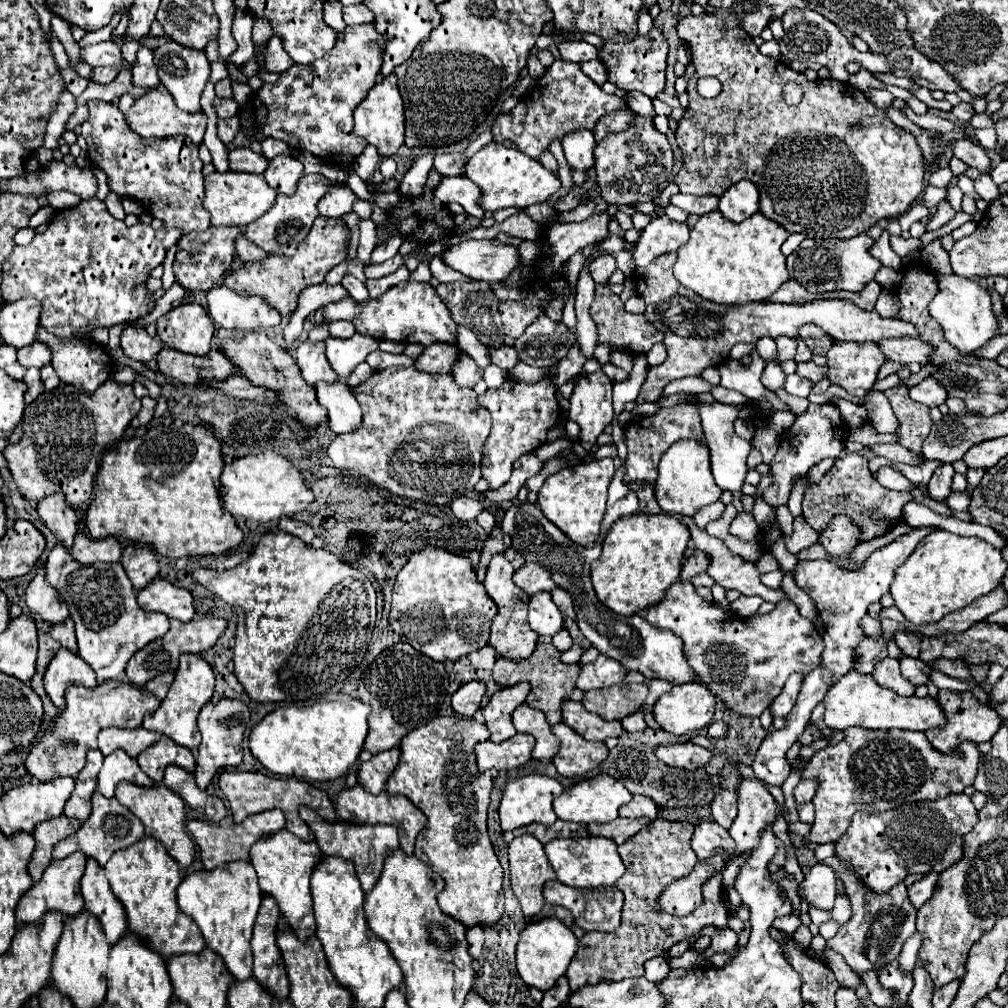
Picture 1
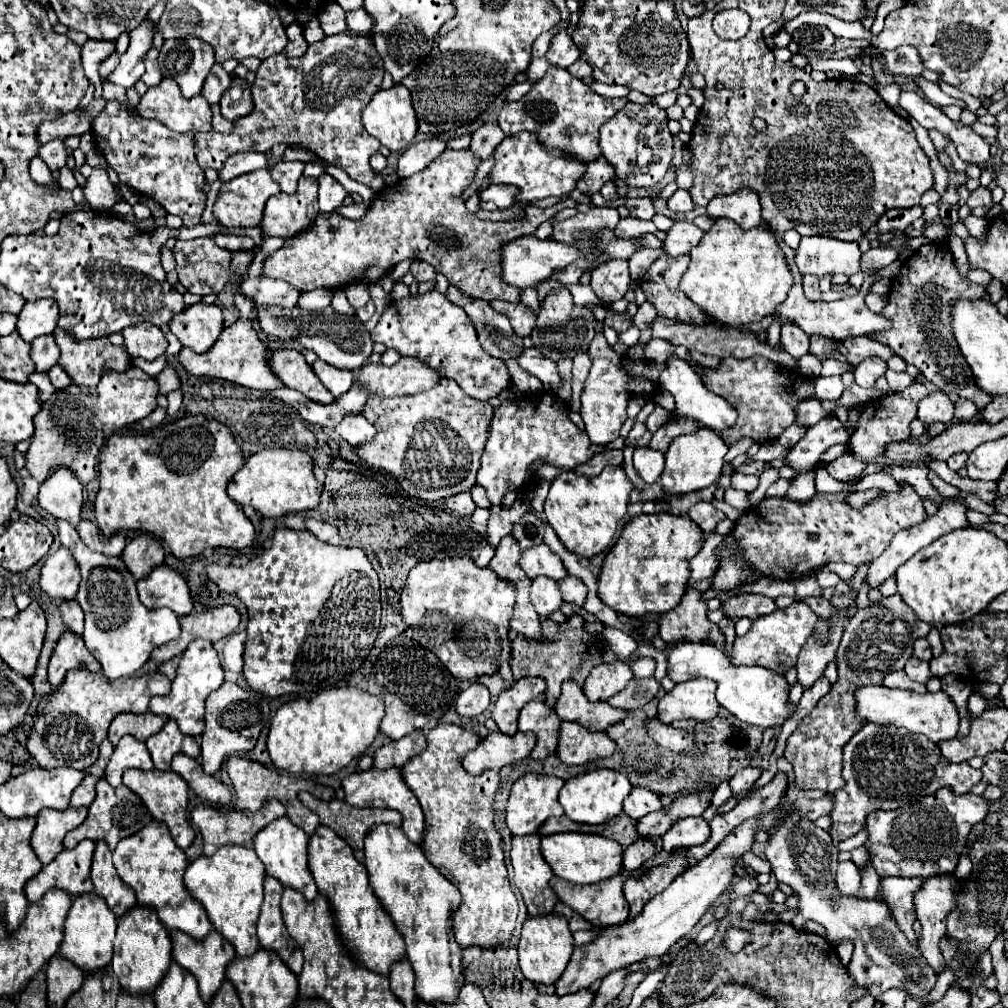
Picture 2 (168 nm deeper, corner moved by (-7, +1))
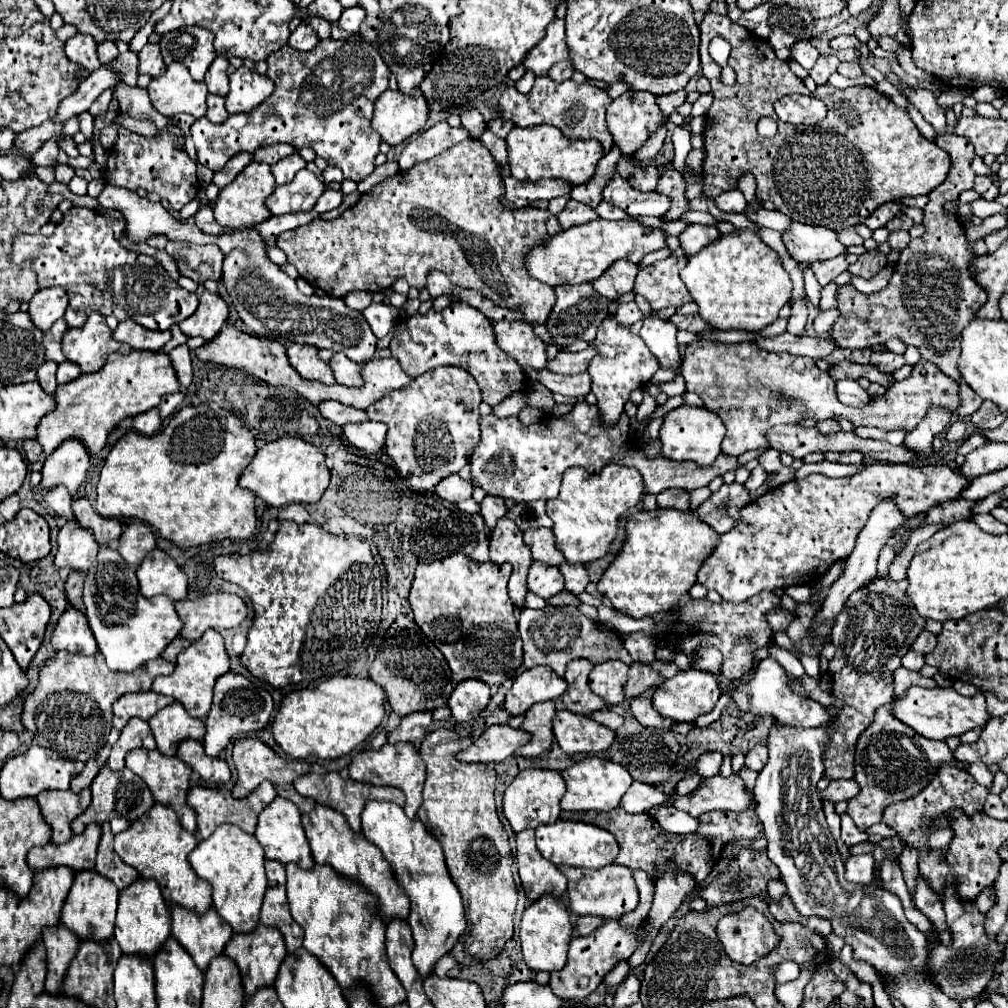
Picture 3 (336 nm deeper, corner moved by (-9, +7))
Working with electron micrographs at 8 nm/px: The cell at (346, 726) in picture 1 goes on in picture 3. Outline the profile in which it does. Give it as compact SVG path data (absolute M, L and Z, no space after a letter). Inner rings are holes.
M352 675L320 679L317 684L292 691L282 699L272 733L282 751L294 759L306 759L310 755L336 759L350 753L382 723L384 699L384 689L372 679Z

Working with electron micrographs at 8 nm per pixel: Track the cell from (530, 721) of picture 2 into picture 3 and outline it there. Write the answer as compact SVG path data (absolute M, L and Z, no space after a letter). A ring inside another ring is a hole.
M554 701L536 703L526 711L526 717L524 717L524 723L520 725L520 729L528 731L532 735L532 739L524 747L520 747L514 755L538 757L540 753L544 753L552 745L552 741L554 741L554 735L552 735L554 713L556 713Z

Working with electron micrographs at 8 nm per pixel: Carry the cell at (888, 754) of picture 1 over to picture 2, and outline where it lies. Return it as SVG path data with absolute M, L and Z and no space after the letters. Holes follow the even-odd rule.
M866 723L844 745L844 769L842 777L846 785L832 793L834 809L830 811L832 825L828 833L834 843L848 839L864 827L866 817L878 809L898 809L910 801L918 801L936 793L940 787L948 787L952 793L968 793L982 779L980 769L972 769L968 763L950 763L924 735L916 735L898 727L880 727Z

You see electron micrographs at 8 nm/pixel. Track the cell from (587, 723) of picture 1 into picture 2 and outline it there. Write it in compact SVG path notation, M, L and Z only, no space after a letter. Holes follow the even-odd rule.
M572 681L564 683L556 713L562 721L580 723L590 731L606 731L610 725L620 723L628 717L628 711L620 711L606 703L590 703L582 689Z

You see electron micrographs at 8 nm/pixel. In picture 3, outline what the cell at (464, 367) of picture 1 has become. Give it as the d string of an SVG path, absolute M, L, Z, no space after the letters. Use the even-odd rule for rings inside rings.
M450 305L444 311L430 309L428 315L414 315L402 319L390 343L392 357L400 363L402 371L410 377L418 377L440 365L456 365L468 369L468 373L478 381L482 389L482 399L488 405L498 405L512 393L524 393L524 371L522 367L496 345L492 323L470 309L468 305Z

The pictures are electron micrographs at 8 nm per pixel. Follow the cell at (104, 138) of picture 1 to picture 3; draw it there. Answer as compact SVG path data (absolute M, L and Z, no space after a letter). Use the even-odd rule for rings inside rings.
M168 125L166 131L162 131L156 139L146 139L142 135L136 135L124 127L118 129L118 141L110 149L108 163L104 169L104 179L108 185L124 187L128 191L146 189L156 191L162 199L168 199L172 209L182 209L188 201L192 201L198 193L198 179L196 179L196 163L186 155L186 151L180 151L174 147L174 135L182 133L176 125Z

